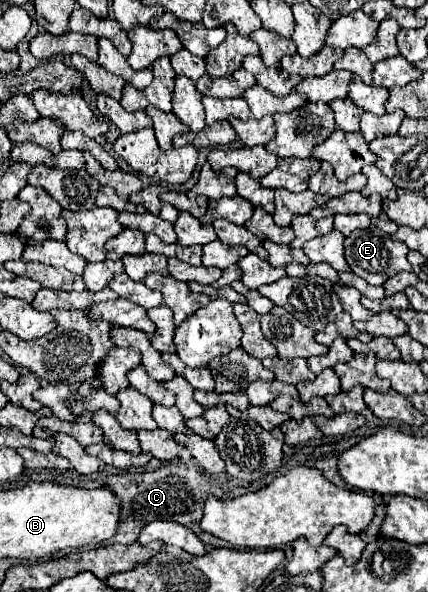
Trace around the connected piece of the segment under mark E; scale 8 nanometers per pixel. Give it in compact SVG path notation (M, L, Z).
M377 227L369 229L357 229L345 239L345 259L351 267L351 271L359 277L363 277L369 285L383 285L389 277L401 273L401 271L411 271L411 265L407 261L407 251L409 247L401 241L391 239L385 231Z

